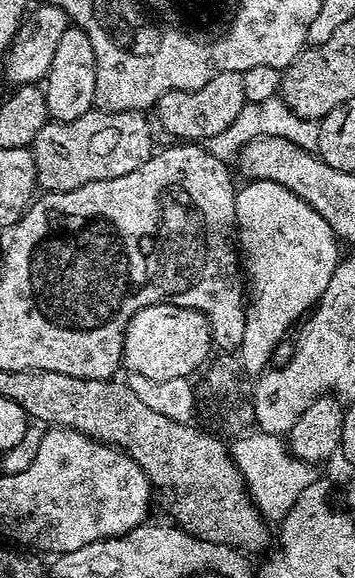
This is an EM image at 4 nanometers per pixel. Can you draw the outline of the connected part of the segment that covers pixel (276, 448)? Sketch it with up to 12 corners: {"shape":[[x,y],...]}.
{"shape":[[279,435],[232,442],[259,514],[280,520],[316,481]]}

